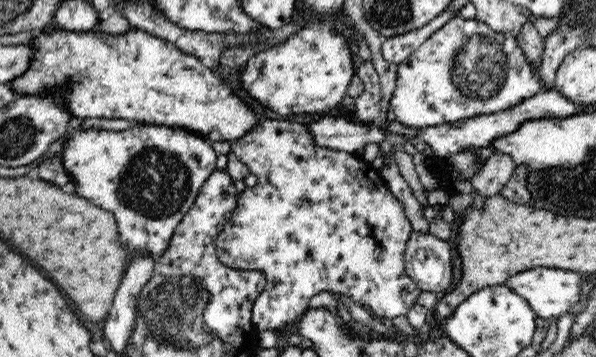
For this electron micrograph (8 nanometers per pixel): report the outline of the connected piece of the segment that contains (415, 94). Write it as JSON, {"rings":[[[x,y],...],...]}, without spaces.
{"rings":[[[459,16],[449,18],[409,58],[398,64],[390,110],[393,110],[397,122],[419,132],[427,126],[439,126],[477,115],[509,110],[541,91],[543,88],[538,71],[532,69],[516,37],[495,32],[477,18],[466,19]]]}

